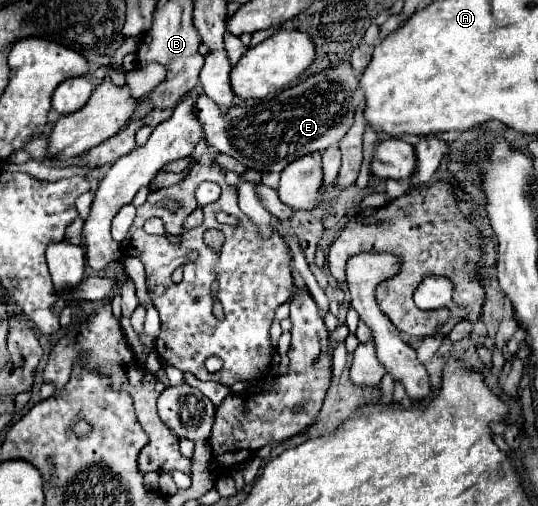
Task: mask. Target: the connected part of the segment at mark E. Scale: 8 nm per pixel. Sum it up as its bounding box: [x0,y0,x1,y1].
[195,62,359,172]

